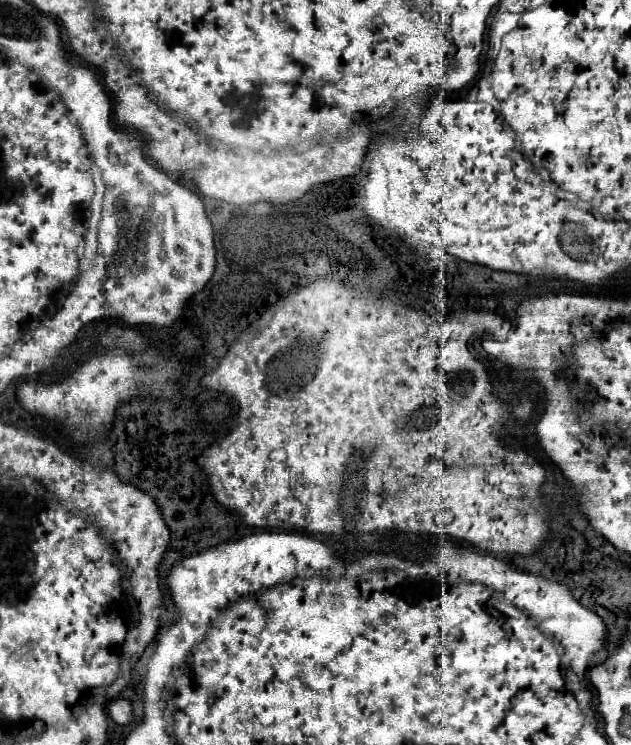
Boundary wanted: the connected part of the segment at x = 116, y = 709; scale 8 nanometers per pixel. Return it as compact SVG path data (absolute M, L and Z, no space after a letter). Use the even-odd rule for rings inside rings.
M114 699L108 705L108 713L110 717L118 723L118 725L128 725L134 721L134 713L132 713L132 703L128 699Z

